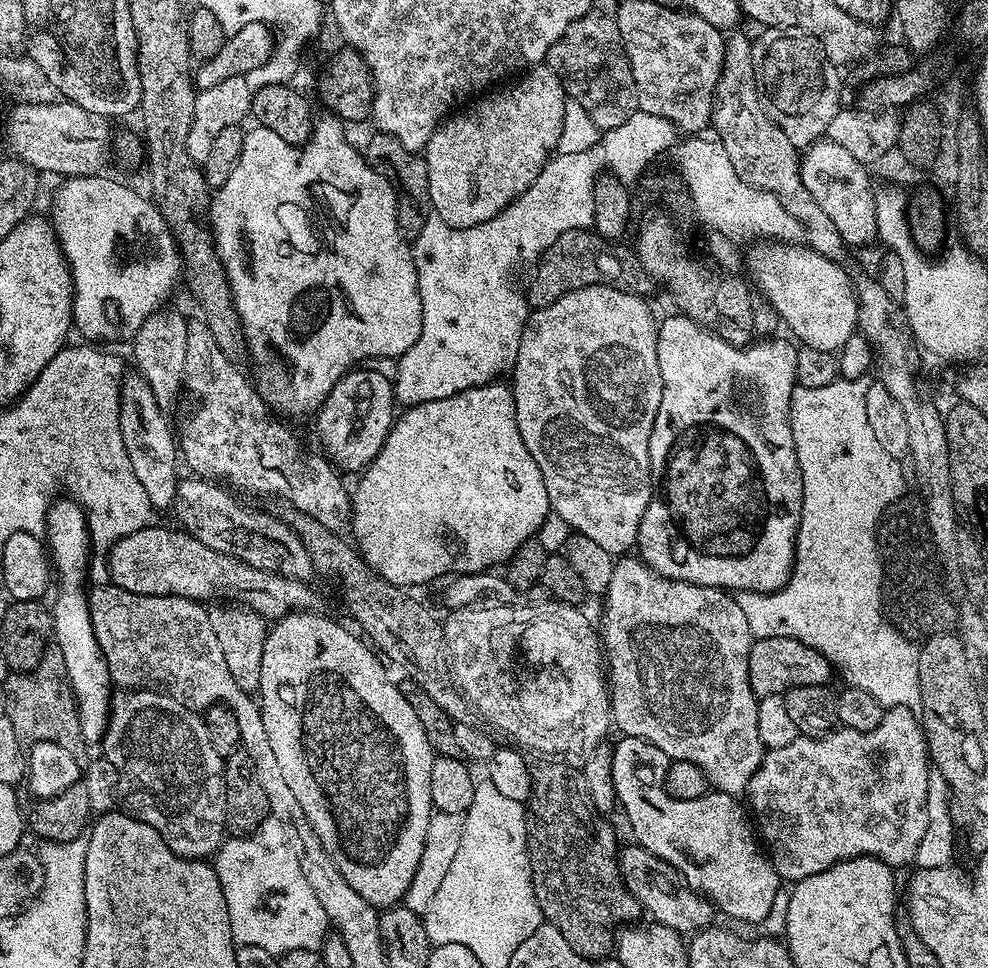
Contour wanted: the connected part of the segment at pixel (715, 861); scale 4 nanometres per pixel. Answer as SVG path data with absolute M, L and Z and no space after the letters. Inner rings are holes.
M621 735L619 739L612 752L612 788L624 807L624 816L628 819L629 826L632 827L632 836L636 839L633 841L669 864L675 872L679 872L681 881L687 887L700 893L704 899L711 900L730 919L741 920L744 924L763 925L770 906L774 906L774 894L782 891L782 881L750 823L745 805L737 797L715 790L693 800L674 798L664 785L670 763L667 754L658 750L658 746L647 744L642 738Z

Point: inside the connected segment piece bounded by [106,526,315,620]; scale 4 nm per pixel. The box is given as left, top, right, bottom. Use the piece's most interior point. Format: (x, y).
(154, 561)

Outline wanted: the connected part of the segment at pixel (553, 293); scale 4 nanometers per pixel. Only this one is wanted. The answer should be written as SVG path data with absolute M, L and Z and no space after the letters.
M587 228L566 230L541 255L539 260L531 265L532 277L528 280L526 295L529 309L535 310L550 306L562 294L570 290L578 290L595 284L612 284L620 276L620 260L612 252L607 252L605 241Z

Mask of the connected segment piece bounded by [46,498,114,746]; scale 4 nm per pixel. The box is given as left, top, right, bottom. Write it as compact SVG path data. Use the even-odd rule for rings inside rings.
M57 498L53 500L52 504L48 508L48 523L46 525L46 547L48 549L48 555L50 557L50 563L54 569L55 579L60 580L60 593L56 596L56 601L50 604L50 611L52 614L52 635L54 637L54 643L62 650L62 658L66 662L66 674L68 680L72 684L72 693L76 696L76 709L80 715L80 729L82 730L82 738L85 745L92 746L92 744L99 745L104 739L104 731L108 728L108 713L112 707L112 697L114 695L114 685L110 678L110 670L108 669L108 663L106 658L102 654L102 650L98 646L98 638L94 638L94 626L90 622L89 610L88 610L88 592L86 587L84 588L84 576L89 575L90 572L90 537L88 535L88 519L84 516L84 509L71 498Z

